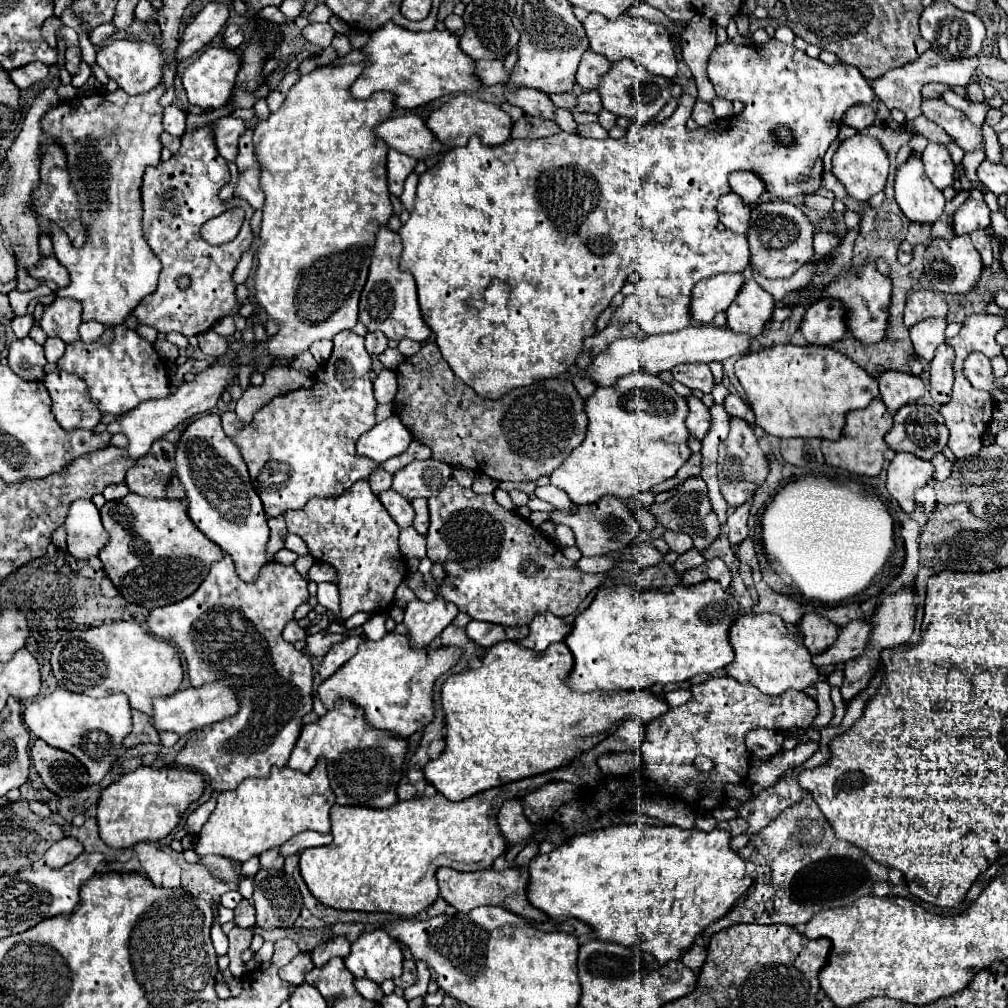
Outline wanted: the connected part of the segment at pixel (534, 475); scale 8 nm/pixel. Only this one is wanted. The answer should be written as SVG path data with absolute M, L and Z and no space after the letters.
M425 341L413 357L407 357L397 367L395 373L399 381L399 391L393 401L395 413L401 417L403 425L413 431L417 441L431 449L433 459L451 467L459 465L477 473L481 471L495 481L537 481L543 475L551 475L569 457L569 451L585 439L587 415L583 399L569 377L537 381L533 385L513 389L497 401L481 399L451 371L433 341Z

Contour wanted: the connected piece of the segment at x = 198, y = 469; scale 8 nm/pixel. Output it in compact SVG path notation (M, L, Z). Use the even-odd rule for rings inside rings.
M205 413L197 417L181 435L177 443L177 475L187 491L189 517L213 543L217 543L227 555L233 557L237 575L251 583L259 577L259 571L273 561L267 555L269 527L259 495L251 487L249 471L239 455L239 449L223 433L221 417Z

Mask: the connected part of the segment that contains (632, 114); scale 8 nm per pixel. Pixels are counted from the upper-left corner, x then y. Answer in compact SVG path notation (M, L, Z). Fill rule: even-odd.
M621 59L617 61L611 71L601 79L599 85L599 95L603 101L603 107L617 117L627 117L639 125L647 125L655 119L655 115L663 109L663 105L671 99L671 87L673 81L651 75L645 67L639 67L637 63L631 63L631 59Z

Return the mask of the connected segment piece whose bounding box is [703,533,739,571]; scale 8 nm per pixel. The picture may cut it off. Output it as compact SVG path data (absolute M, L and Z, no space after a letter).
M721 533L721 537L719 537L711 547L707 547L707 549L703 551L703 557L705 557L705 559L715 559L715 557L719 557L719 559L723 559L723 561L729 565L731 571L735 571L735 569L739 567L739 559L737 559L737 555L735 555L735 549L727 543L727 535L725 535L725 533Z

